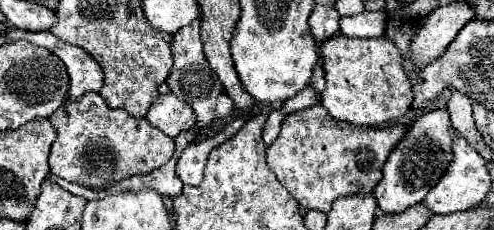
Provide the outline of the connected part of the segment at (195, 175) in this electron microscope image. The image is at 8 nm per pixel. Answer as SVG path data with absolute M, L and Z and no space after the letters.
M243 114L243 116L235 118L235 120L231 120L221 132L217 132L217 134L213 134L209 138L203 138L199 142L193 142L191 146L187 146L183 150L183 154L179 156L179 162L177 162L177 174L181 176L181 182L189 184L189 186L201 184L201 180L203 180L203 168L207 164L209 152L215 146L219 146L225 140L229 140L231 136L235 136L248 118L248 116Z

